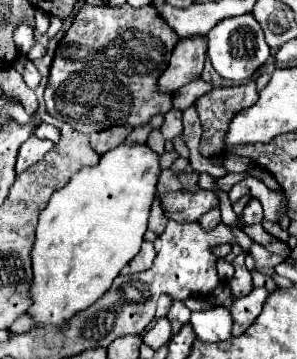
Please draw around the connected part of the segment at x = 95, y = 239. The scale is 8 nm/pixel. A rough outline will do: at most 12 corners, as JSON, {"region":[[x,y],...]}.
{"region":[[118,145],[40,211],[32,327],[138,255],[158,153]]}

